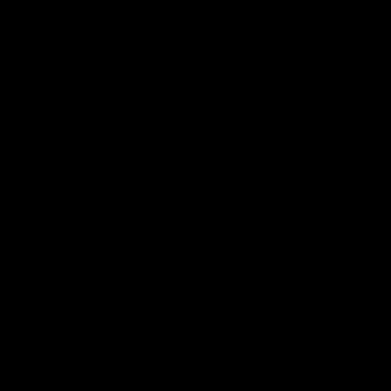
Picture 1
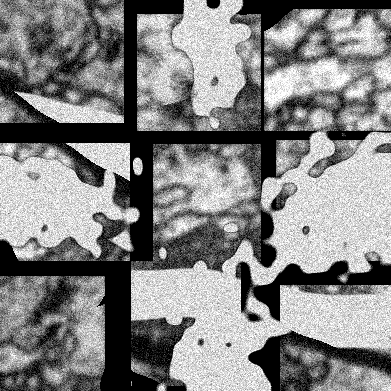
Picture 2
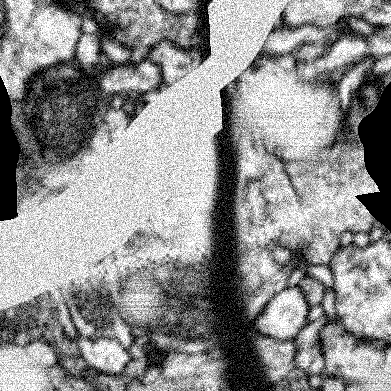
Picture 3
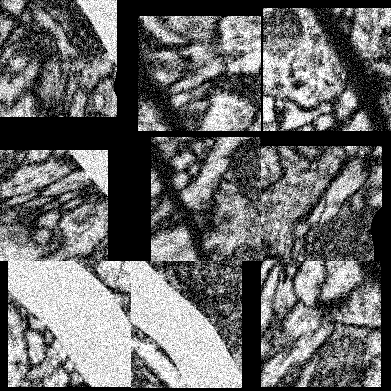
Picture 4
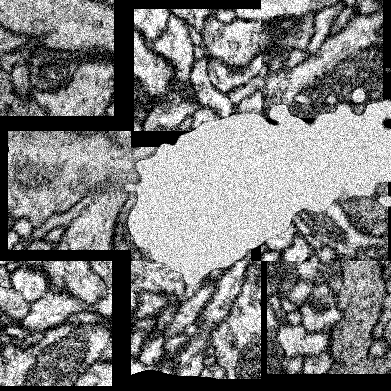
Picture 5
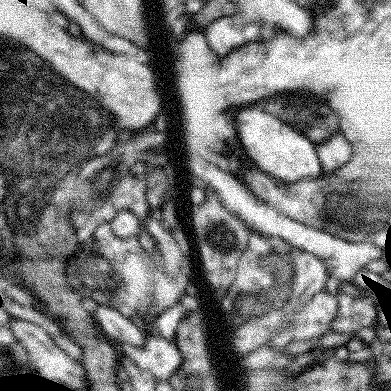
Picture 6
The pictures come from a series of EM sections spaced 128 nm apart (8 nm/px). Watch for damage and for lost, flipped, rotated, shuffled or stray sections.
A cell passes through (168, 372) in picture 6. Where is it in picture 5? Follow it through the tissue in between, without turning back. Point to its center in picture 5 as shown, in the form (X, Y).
(294, 340)

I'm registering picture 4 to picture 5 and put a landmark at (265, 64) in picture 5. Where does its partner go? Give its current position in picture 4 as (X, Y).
(289, 206)

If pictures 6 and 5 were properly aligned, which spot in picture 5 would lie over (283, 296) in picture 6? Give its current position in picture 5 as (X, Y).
(54, 276)

